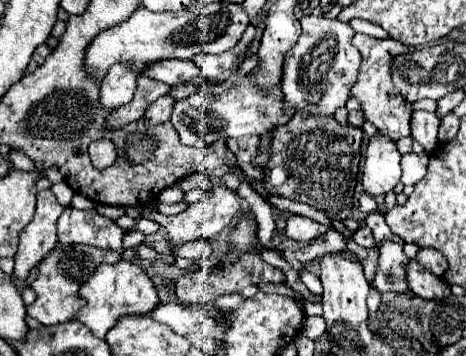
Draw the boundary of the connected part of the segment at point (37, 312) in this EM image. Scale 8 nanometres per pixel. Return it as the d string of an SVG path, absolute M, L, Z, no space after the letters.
M56 243L54 249L38 263L38 277L32 281L32 289L36 293L36 301L26 307L26 313L34 319L38 319L42 325L56 325L66 323L74 319L76 311L86 304L86 301L78 297L80 285L90 277L98 265L102 263L118 263L122 259L120 253L98 249L92 245L62 245Z

